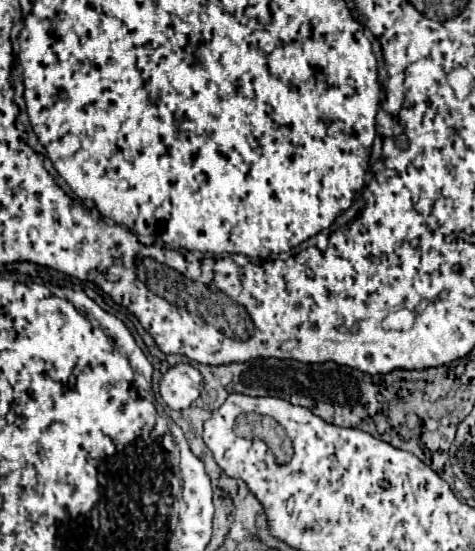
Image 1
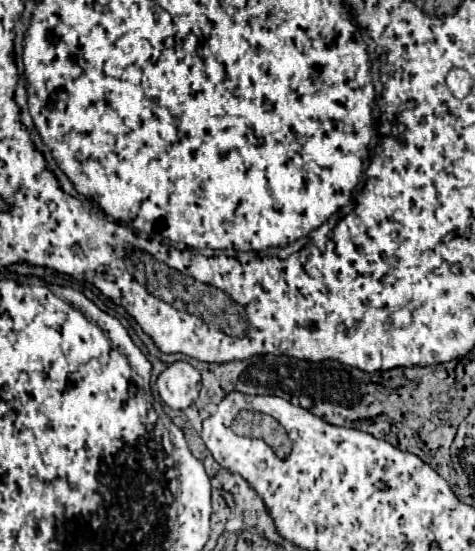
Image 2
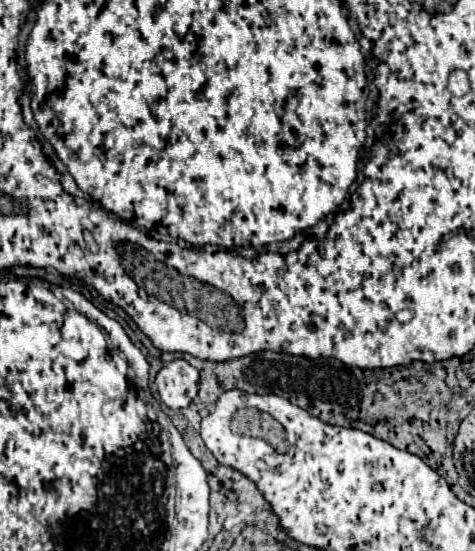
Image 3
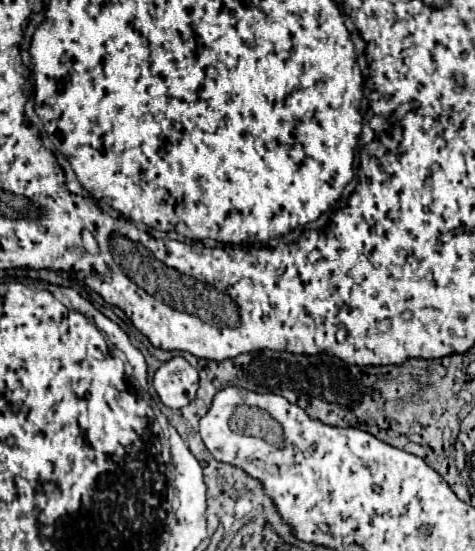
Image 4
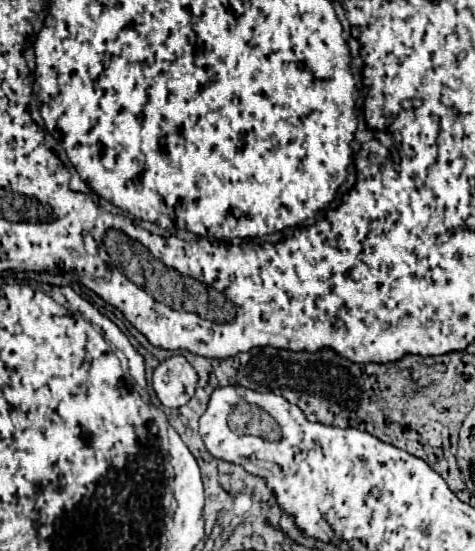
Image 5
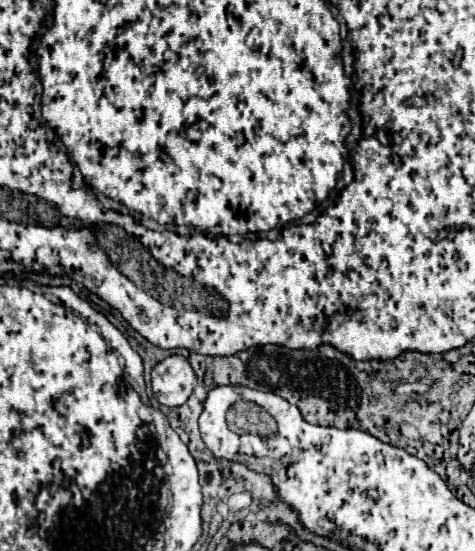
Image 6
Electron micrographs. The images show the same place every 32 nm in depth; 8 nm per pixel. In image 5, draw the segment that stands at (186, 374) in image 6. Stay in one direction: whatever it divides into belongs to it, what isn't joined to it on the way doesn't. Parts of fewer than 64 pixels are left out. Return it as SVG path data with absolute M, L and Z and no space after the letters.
M184 356L164 360L152 376L152 388L158 400L168 408L180 408L194 396L198 374Z

